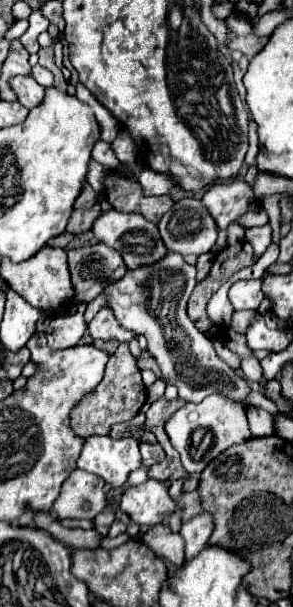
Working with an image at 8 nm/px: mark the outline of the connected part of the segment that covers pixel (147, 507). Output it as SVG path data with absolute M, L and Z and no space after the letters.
M147 479L145 483L123 491L119 499L119 509L127 513L135 523L153 527L169 519L175 509L175 503L171 501L163 483Z

